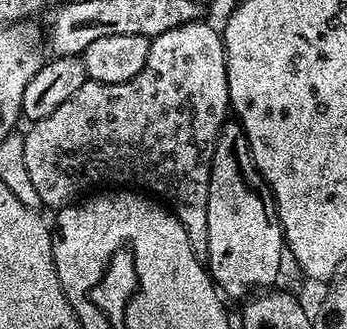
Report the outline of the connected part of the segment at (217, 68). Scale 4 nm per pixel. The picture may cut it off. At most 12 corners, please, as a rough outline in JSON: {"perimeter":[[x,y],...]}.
{"perimeter":[[220,30],[151,38],[23,133],[58,211],[96,187],[161,199],[209,251],[231,100]]}

